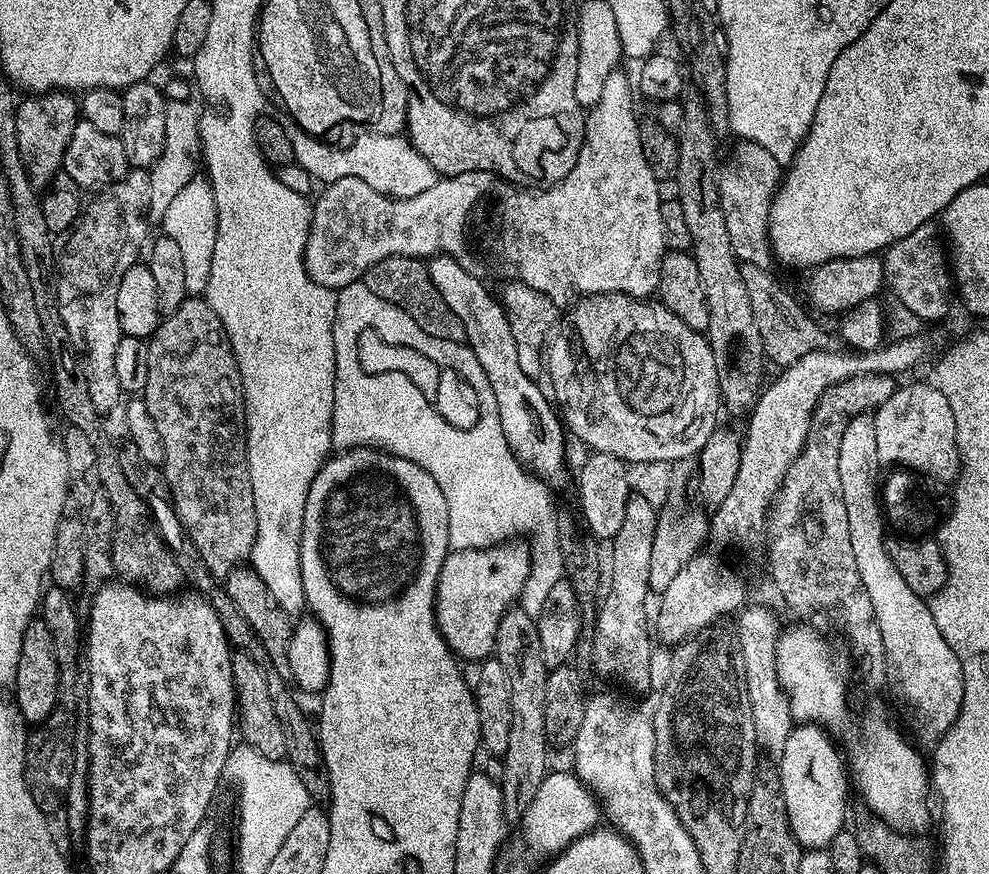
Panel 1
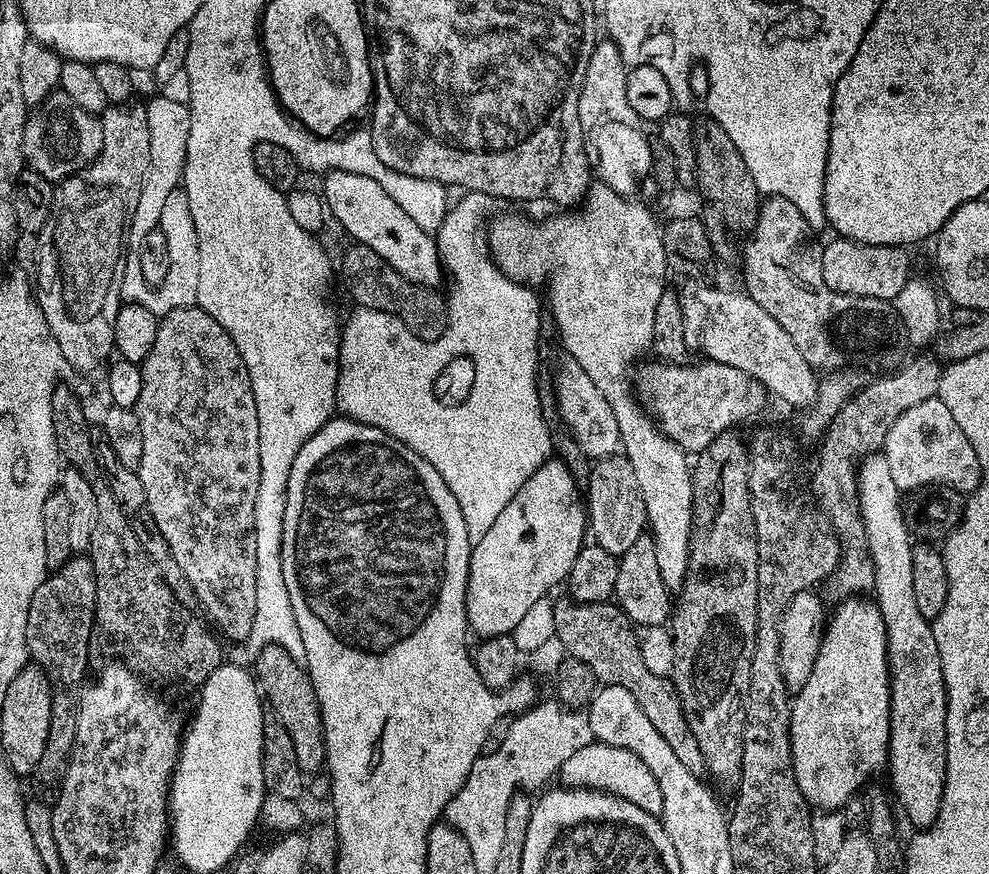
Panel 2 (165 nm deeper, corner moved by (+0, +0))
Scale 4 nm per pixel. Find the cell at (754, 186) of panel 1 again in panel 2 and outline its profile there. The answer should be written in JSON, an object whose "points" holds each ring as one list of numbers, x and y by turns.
{"points":[[781,196,767,197,761,203,756,224,742,244,743,287,746,293,790,334,791,341,798,346,799,353,812,369,825,368,825,373,832,374,837,370,851,369,848,368,851,364,877,364,884,368,880,370,899,365,905,359,906,331,893,305,873,296,851,296,830,290,822,278,822,248,819,243,816,245,812,228,813,225,804,217,802,210,794,206,794,202]]}

